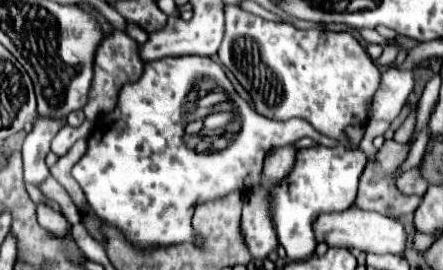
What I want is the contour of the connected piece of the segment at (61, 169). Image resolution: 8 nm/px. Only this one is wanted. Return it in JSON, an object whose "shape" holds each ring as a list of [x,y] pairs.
{"shape":[[[82,137],[82,139],[78,139],[74,145],[72,145],[72,149],[64,155],[64,157],[60,157],[58,159],[58,163],[50,169],[50,173],[52,173],[52,177],[62,185],[62,187],[66,187],[66,191],[70,193],[70,197],[74,199],[74,203],[82,209],[82,205],[86,203],[86,197],[84,197],[84,193],[82,193],[82,189],[76,185],[76,181],[74,181],[74,177],[72,177],[72,167],[80,161],[80,157],[86,153],[86,147],[88,147],[88,139],[86,137]]]}

